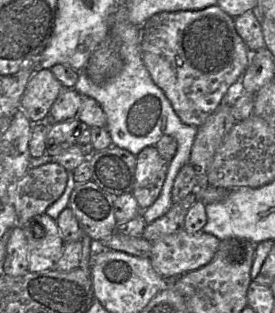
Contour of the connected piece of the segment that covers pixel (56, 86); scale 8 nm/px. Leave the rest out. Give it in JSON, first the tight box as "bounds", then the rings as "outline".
{"bounds":[20,69,63,124],"outline":[[[50,69],[35,70],[20,101],[20,108],[32,124],[49,121],[51,107],[63,88]]]}

